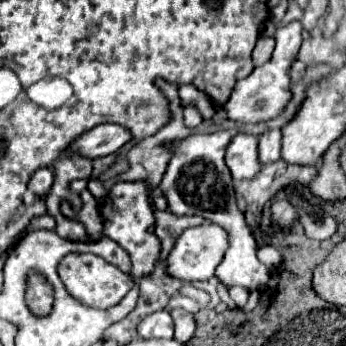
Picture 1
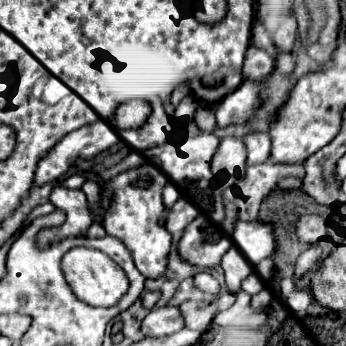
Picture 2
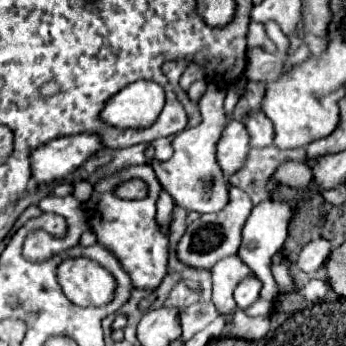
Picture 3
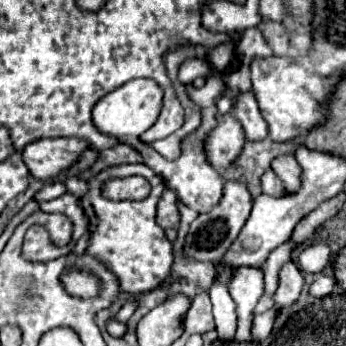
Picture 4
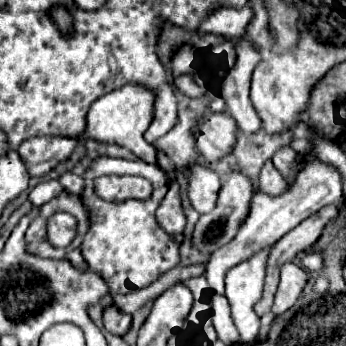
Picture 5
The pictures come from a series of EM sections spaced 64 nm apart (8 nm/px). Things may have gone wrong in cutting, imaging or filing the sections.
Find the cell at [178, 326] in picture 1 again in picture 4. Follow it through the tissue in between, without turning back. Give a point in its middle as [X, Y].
[199, 320]

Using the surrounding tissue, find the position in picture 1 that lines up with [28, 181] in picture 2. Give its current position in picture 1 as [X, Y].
[23, 186]

